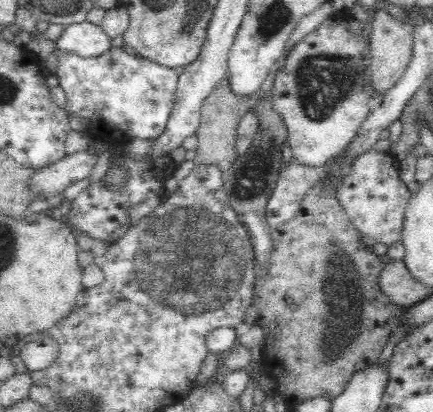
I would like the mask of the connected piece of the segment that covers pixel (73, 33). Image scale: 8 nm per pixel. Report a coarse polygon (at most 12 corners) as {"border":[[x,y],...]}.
{"border":[[87,20],[65,25],[43,60],[54,73],[63,53],[88,58],[112,48],[111,38]]}

